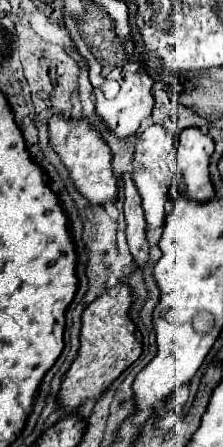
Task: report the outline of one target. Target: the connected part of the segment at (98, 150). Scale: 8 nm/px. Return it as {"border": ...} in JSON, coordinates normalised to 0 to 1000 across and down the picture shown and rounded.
{"border":[[[242,257],[215,266],[215,298],[224,298],[215,324],[305,378],[305,391],[332,418],[350,423],[350,432],[404,459],[466,463],[475,454],[502,454],[529,445],[529,414],[502,387],[502,342],[484,324],[448,311],[448,302],[386,275],[386,266],[323,271],[323,266],[296,266],[287,257]]]}

